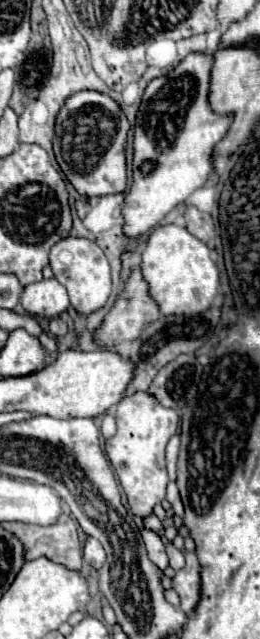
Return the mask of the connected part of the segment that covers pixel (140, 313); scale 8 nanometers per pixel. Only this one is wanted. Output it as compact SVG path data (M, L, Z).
M135 264L133 274L129 274L129 282L125 282L113 308L107 312L101 326L95 330L95 344L109 348L109 346L115 346L115 344L125 342L125 340L135 340L141 336L143 326L147 326L149 322L155 322L157 318L159 318L159 306L149 294L149 284L145 282L145 278L141 274L141 266Z

